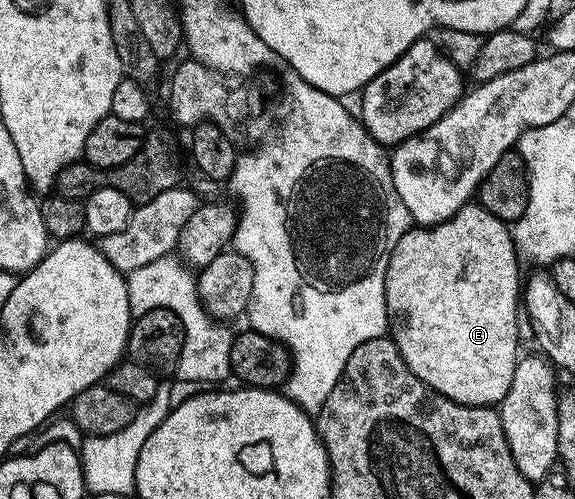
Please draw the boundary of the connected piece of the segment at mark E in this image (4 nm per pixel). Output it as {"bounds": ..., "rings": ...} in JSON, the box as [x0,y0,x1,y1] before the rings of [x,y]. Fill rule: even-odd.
{"bounds":[386,202,522,406],"rings":[[[469,202],[463,208],[457,210],[446,222],[431,226],[413,226],[409,228],[402,238],[398,238],[398,246],[388,255],[388,269],[386,270],[386,314],[388,315],[388,332],[390,338],[398,346],[406,366],[426,386],[430,386],[438,394],[450,398],[459,404],[469,404],[470,406],[499,405],[500,401],[506,398],[506,390],[510,390],[510,382],[514,382],[514,370],[520,348],[520,324],[516,321],[516,312],[522,308],[522,272],[520,276],[520,264],[516,251],[516,241],[512,238],[512,228],[507,223],[483,208],[478,202]]]}

